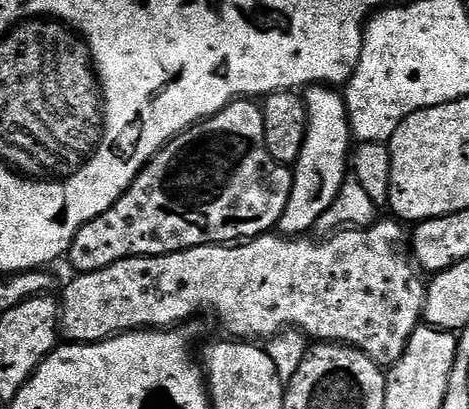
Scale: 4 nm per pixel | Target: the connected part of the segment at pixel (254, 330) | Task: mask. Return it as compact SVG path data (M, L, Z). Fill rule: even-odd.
M386 217L387 219L380 218L378 221L371 224L370 227L366 229L344 229L342 231L336 231L330 237L323 237L323 239L318 243L317 240L311 239L312 237L284 237L279 233L268 233L266 235L258 235L256 239L248 239L246 241L240 242L238 245L212 245L210 247L194 247L193 249L185 249L184 251L178 251L177 253L169 253L168 255L142 255L136 259L122 259L117 261L113 265L109 265L105 269L97 269L96 271L85 271L74 276L75 280L64 289L63 295L61 294L61 306L59 309L59 329L62 335L62 338L66 340L67 343L100 343L103 339L109 339L113 335L118 335L125 331L142 331L144 329L175 329L180 325L183 325L183 322L186 319L191 319L194 315L216 315L219 318L219 323L228 331L228 336L234 337L239 341L266 341L272 339L274 335L280 335L281 332L294 329L297 331L302 331L304 335L310 337L315 341L322 341L325 343L342 343L349 347L355 347L359 351L363 351L366 355L378 363L380 367L384 369L390 369L390 367L400 359L405 353L405 349L409 345L409 337L415 331L416 327L420 326L421 320L423 318L423 310L425 309L425 297L427 296L427 283L425 282L424 276L421 274L420 268L416 266L413 262L412 256L409 254L409 235L405 230L403 232L404 224L400 220L394 217Z

